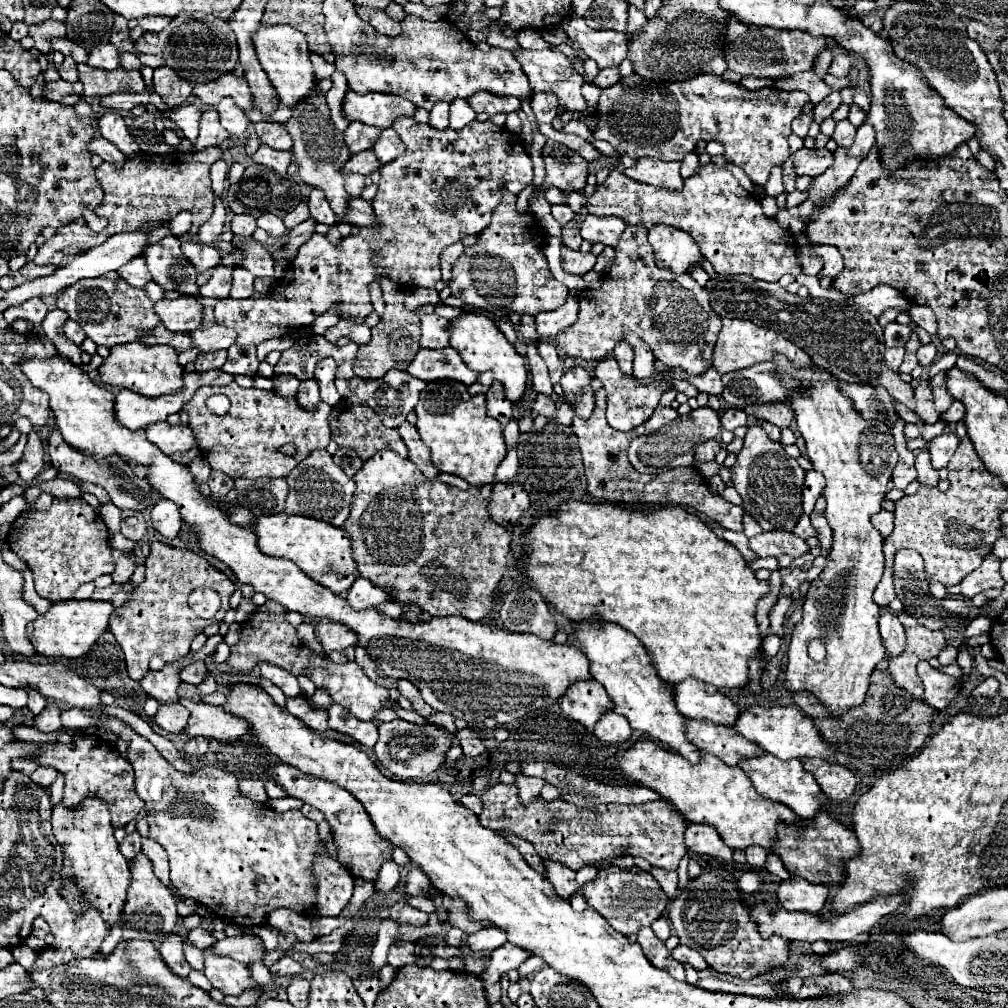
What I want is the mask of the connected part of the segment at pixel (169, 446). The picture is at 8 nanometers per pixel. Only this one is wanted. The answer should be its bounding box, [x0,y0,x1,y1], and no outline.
[146,422,198,456]

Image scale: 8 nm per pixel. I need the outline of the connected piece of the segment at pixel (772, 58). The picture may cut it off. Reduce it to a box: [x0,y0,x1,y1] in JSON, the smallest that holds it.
[724,18,826,78]

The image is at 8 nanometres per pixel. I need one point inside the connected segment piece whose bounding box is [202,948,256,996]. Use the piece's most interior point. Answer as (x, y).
(231, 977)

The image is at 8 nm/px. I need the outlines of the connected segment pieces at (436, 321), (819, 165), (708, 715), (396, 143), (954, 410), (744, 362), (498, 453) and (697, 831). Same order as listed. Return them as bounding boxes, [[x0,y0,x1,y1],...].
[[416,310,450,348],[792,148,832,176],[672,678,740,726],[372,128,406,164],[942,400,964,422],[712,318,812,374],[416,380,508,486],[686,824,732,860]]

